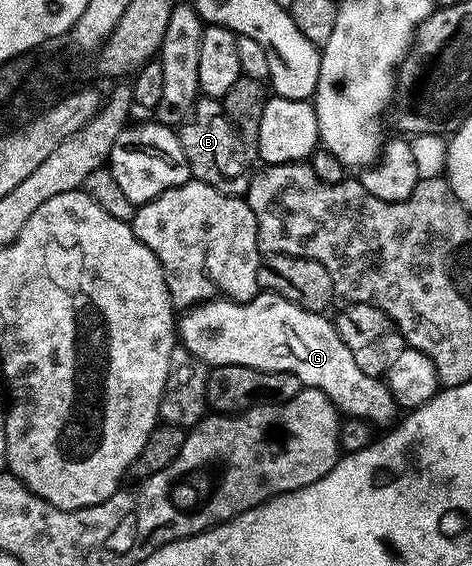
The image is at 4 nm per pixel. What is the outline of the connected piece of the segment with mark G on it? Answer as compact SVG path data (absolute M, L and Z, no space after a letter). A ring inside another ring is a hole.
M260 293L248 303L236 303L233 299L216 297L206 303L196 303L194 307L184 310L177 323L177 339L190 355L207 364L208 368L221 365L245 365L253 369L270 369L293 373L299 378L303 387L315 387L344 416L363 419L366 423L378 425L396 422L397 404L386 382L382 378L365 373L357 361L353 361L353 353L349 353L349 345L341 341L334 322L326 319L326 314L307 311L298 307L280 295Z

